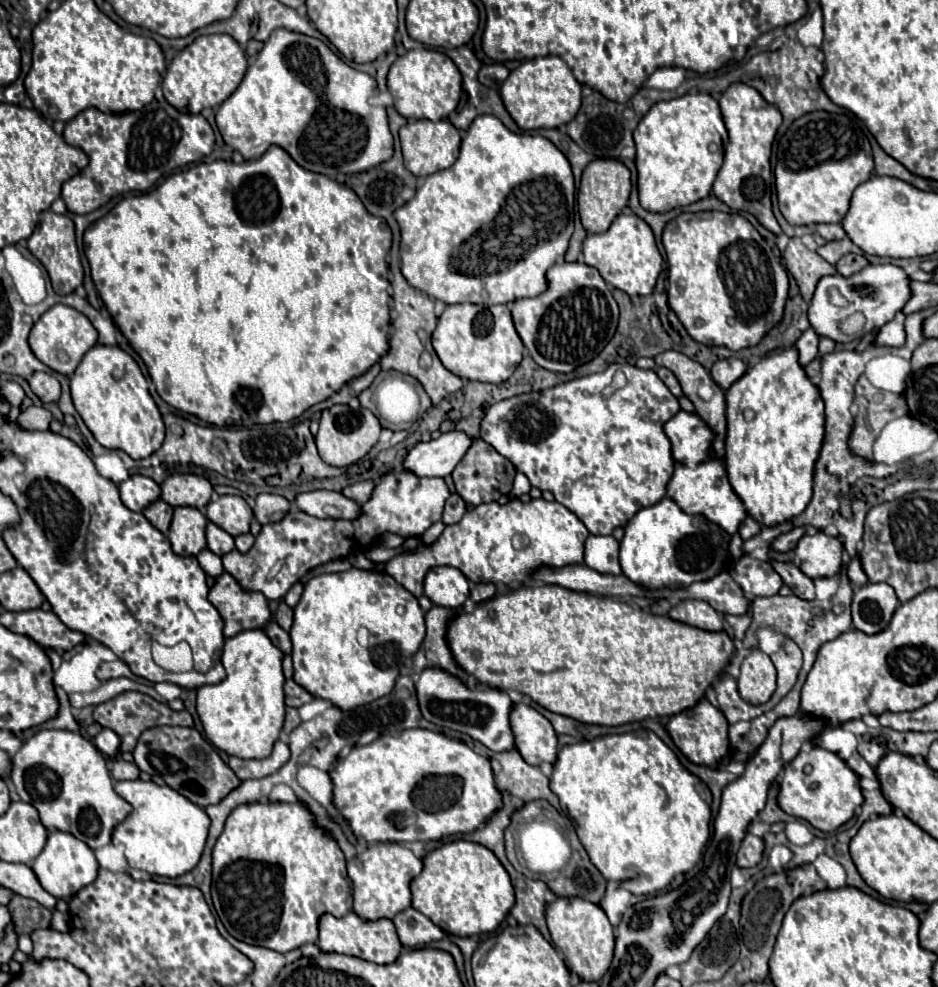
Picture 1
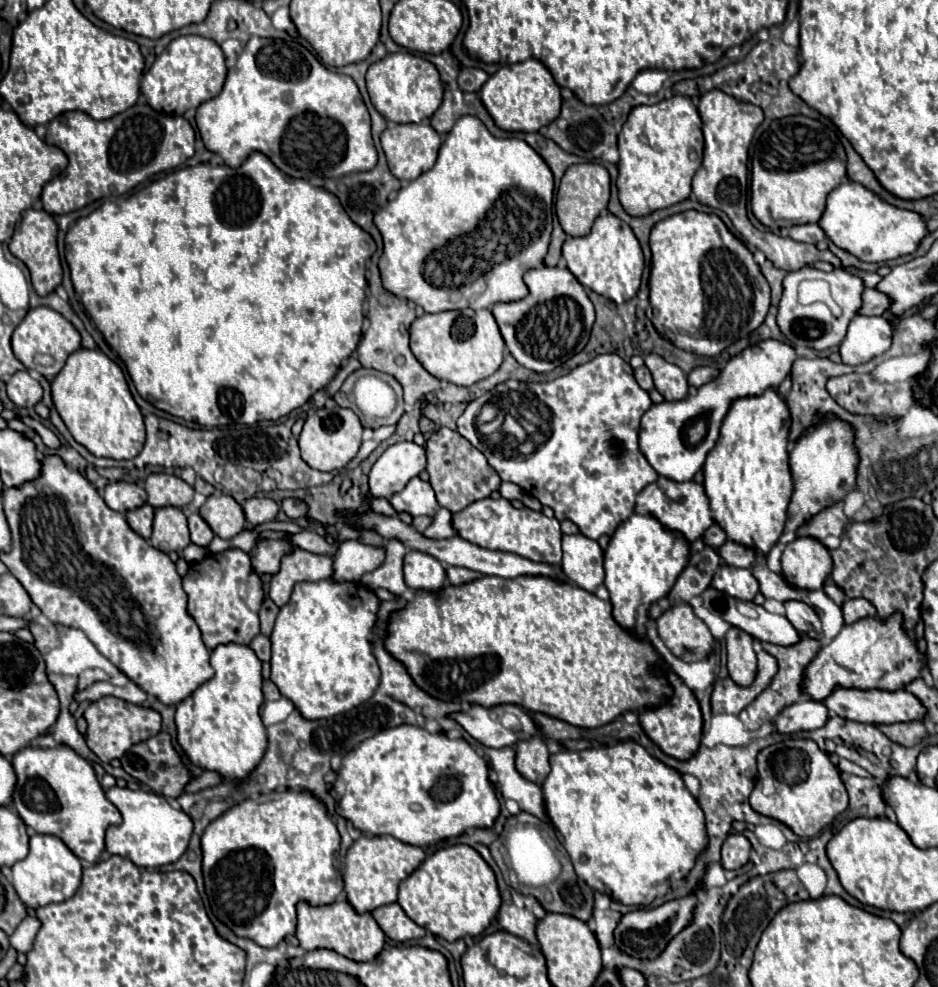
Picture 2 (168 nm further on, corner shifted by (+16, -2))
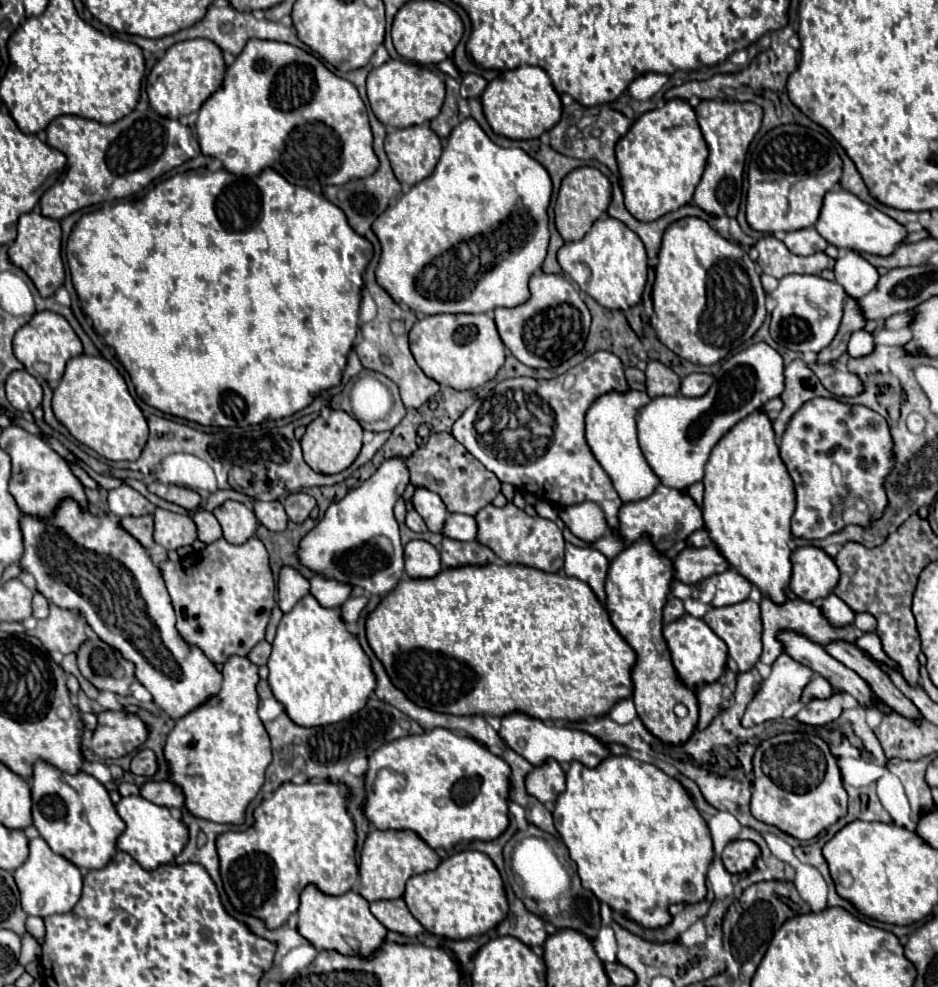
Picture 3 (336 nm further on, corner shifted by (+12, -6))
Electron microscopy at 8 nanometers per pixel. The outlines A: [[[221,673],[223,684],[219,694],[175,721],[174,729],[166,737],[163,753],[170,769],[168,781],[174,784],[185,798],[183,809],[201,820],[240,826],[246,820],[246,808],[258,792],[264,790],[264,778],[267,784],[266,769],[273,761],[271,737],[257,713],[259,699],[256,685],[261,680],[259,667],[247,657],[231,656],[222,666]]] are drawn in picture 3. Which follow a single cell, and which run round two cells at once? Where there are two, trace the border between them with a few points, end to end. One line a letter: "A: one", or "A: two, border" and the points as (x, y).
A: one

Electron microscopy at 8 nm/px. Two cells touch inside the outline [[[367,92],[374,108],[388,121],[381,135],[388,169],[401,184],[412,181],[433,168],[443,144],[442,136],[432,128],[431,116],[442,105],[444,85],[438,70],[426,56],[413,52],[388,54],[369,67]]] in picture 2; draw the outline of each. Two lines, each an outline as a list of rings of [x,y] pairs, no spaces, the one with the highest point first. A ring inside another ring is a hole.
[[[413,52],[388,54],[369,67],[366,78],[367,92],[374,108],[391,123],[406,124],[429,121],[442,105],[444,85],[438,70],[426,56]]]
[[[430,121],[398,124],[388,122],[381,135],[382,148],[388,161],[388,169],[401,184],[412,181],[433,168],[443,144],[442,136],[432,128]]]

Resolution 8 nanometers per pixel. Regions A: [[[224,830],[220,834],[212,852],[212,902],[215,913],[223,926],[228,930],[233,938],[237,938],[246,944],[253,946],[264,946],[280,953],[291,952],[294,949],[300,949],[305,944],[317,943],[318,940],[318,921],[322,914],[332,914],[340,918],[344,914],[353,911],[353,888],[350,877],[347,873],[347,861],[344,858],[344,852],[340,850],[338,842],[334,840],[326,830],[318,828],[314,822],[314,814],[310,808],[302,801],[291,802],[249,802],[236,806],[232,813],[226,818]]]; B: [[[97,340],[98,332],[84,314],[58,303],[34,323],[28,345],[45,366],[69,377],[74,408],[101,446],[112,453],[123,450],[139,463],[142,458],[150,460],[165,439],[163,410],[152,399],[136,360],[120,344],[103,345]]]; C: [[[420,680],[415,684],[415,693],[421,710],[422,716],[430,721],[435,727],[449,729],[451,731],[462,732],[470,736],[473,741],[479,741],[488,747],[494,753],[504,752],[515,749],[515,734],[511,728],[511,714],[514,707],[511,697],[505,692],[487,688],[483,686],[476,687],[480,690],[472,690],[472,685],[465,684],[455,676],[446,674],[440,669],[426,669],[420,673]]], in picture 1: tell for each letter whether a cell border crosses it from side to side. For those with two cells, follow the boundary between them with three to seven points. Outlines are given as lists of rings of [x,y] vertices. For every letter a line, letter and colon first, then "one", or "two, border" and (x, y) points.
A: one
B: two, border (97, 343), (81, 358), (69, 377)
C: one

